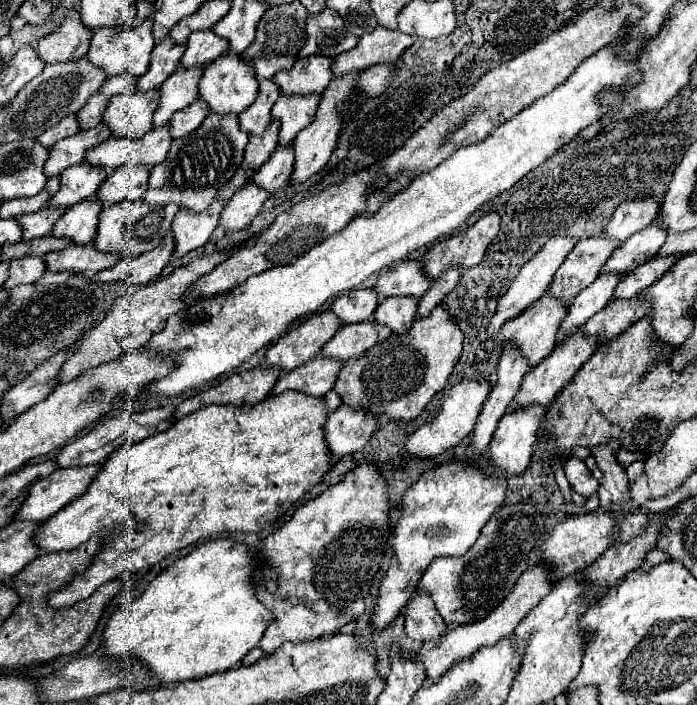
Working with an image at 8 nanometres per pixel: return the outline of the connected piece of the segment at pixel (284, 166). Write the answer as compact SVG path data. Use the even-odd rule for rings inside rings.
M276 147L274 155L270 155L270 159L260 167L252 181L268 193L276 193L286 185L286 179L290 179L292 161L294 155L290 155L290 147Z

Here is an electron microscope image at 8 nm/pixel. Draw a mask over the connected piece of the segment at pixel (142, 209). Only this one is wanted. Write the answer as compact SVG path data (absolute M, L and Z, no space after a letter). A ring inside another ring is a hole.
M134 201L134 203L118 203L118 207L104 207L100 211L100 219L98 219L98 231L94 237L94 249L102 251L102 253L114 253L122 259L124 251L126 257L138 257L144 255L148 251L152 251L154 247L158 247L158 243L164 239L166 231L170 231L172 219L180 209L170 205L170 207L154 207L142 201Z

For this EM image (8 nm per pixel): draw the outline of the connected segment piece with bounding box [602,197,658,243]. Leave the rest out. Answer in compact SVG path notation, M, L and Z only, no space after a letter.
M652 197L626 201L618 205L602 235L608 239L616 239L618 243L624 243L630 235L646 229L654 221L654 215L658 215L658 203Z

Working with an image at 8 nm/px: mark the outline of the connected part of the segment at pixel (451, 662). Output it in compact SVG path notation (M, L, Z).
M534 567L530 571L524 571L518 577L518 583L514 585L514 591L486 619L476 621L472 625L466 625L466 627L450 629L446 635L442 635L444 639L438 641L438 643L422 643L422 649L410 653L410 659L424 665L424 671L426 671L426 677L430 679L430 683L438 683L440 677L448 669L452 669L456 663L460 663L464 659L470 659L480 647L494 645L502 637L508 637L510 631L514 631L514 627L518 625L518 619L522 619L522 615L526 615L526 611L536 607L550 593L550 589L552 587L550 587L550 583L546 583L546 575L542 575L542 571L538 571L538 567Z

